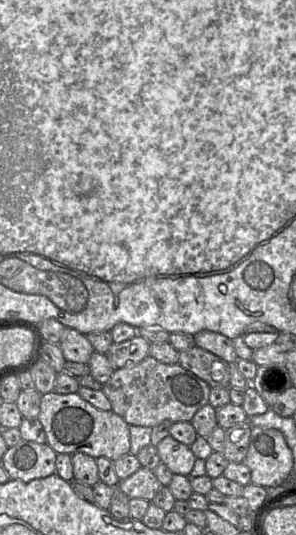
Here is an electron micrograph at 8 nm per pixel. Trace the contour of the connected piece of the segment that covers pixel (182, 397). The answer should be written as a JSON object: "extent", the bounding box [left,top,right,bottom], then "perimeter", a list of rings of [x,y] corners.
{"extent":[102,355,211,428],"perimeter":[[[150,355],[133,366],[115,369],[109,380],[102,385],[102,391],[109,399],[111,410],[128,425],[153,428],[161,423],[191,422],[194,415],[209,403],[211,387],[179,363],[166,364]]]}

